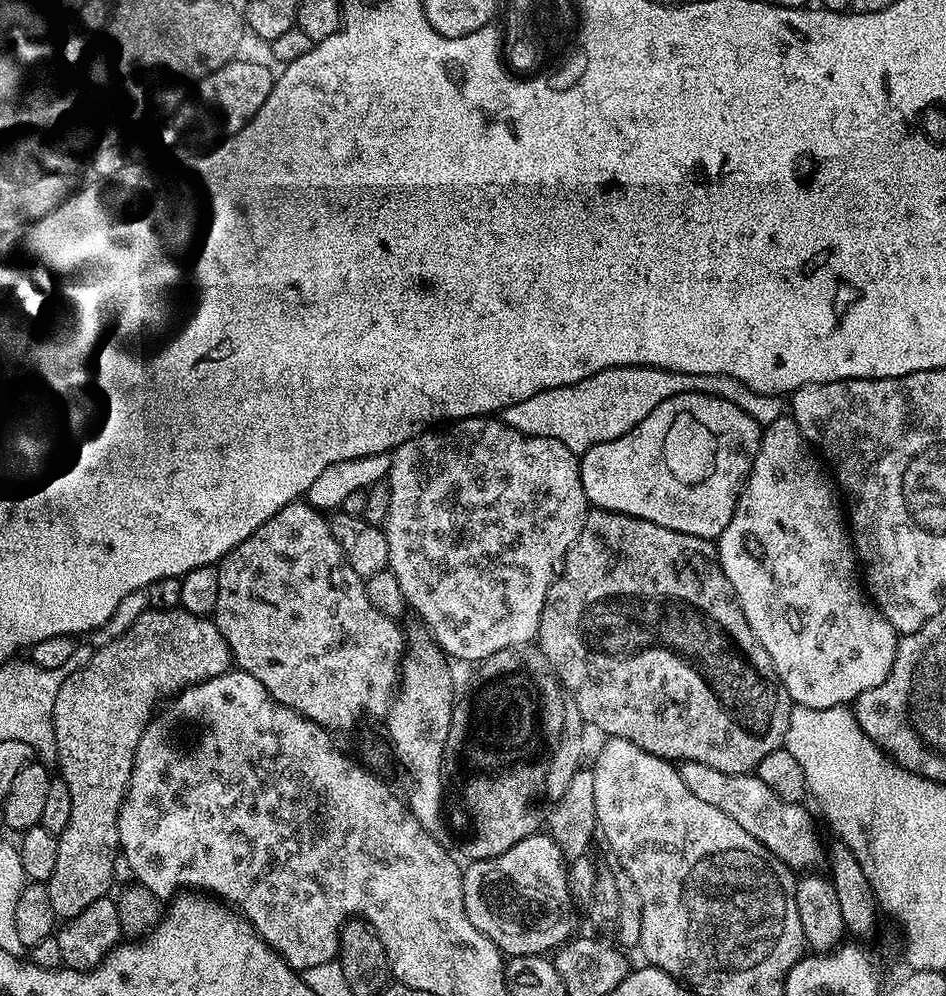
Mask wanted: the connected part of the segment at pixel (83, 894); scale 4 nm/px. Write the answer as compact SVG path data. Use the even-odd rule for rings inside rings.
M147 610L120 637L114 638L108 645L97 647L92 653L89 664L84 669L80 669L73 676L66 678L58 692L57 701L54 702L53 730L56 732L56 760L58 765L60 764L59 775L70 790L70 802L72 805L70 806L70 818L66 822L64 829L58 834L58 863L54 866L54 874L50 874L50 878L46 881L48 893L50 894L50 906L54 906L56 915L61 921L66 921L78 914L82 914L82 910L86 910L86 906L90 906L90 902L98 902L98 898L107 896L113 891L111 889L112 875L116 872L116 860L118 864L118 853L120 852L118 814L124 801L124 795L128 793L128 783L132 777L132 767L138 750L138 742L144 733L144 727L146 727L149 720L153 719L155 712L152 711L155 710L156 703L160 699L163 701L165 698L171 698L183 692L185 688L190 688L193 684L200 684L203 680L209 680L210 678L218 678L222 673L229 671L233 664L232 651L228 648L226 638L222 638L220 628L216 625L215 619L191 616L189 612L183 610L173 610L171 612Z

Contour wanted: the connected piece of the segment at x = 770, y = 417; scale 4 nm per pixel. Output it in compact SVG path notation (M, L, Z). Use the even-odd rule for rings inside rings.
M629 366L607 368L577 384L542 390L542 394L534 394L534 398L526 398L526 402L514 402L514 406L505 408L502 419L514 430L524 432L527 436L549 436L561 440L570 451L583 454L595 444L610 442L634 430L634 426L638 426L638 422L642 422L642 418L646 418L654 406L683 392L701 392L726 402L734 402L734 406L746 410L746 414L750 414L750 418L757 420L761 426L773 424L786 412L786 404L781 397L750 390L750 386L738 382L738 378Z

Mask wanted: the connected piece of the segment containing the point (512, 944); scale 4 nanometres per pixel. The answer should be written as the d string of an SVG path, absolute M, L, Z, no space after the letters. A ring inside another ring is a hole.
M551 836L526 837L522 842L510 846L506 854L494 858L473 860L463 869L464 905L470 922L486 938L496 943L505 957L543 956L573 939L576 928L576 909L573 896L568 889L568 869L564 855Z

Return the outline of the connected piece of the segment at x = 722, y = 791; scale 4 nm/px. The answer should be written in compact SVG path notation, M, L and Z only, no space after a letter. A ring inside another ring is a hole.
M683 761L678 768L682 782L696 795L701 802L710 802L722 814L734 818L746 834L750 834L758 842L770 850L788 868L793 870L812 870L816 863L823 861L826 848L820 845L820 836L816 833L816 824L810 813L804 809L803 803L795 804L778 798L776 794L759 776L743 772L742 774L726 774L722 770L714 770L714 766L706 766L704 762Z

